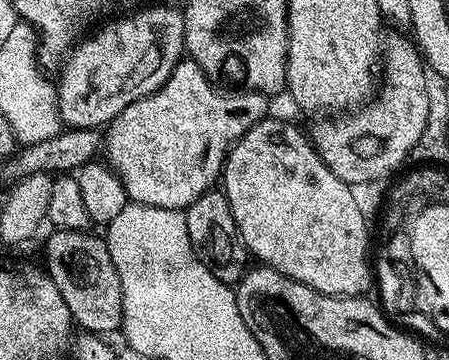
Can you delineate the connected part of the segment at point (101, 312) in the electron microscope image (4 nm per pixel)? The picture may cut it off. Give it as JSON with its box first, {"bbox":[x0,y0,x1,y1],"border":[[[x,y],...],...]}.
{"bbox":[44,230,121,335],"border":[[[53,230],[44,247],[45,268],[57,285],[71,313],[72,322],[83,332],[108,335],[119,330],[121,321],[121,278],[114,268],[107,242],[88,231]]]}

